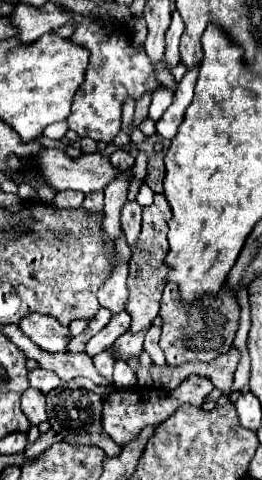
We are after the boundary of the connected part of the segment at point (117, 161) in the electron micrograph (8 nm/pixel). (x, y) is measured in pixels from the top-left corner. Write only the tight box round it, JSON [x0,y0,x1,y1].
[109,149,133,171]

